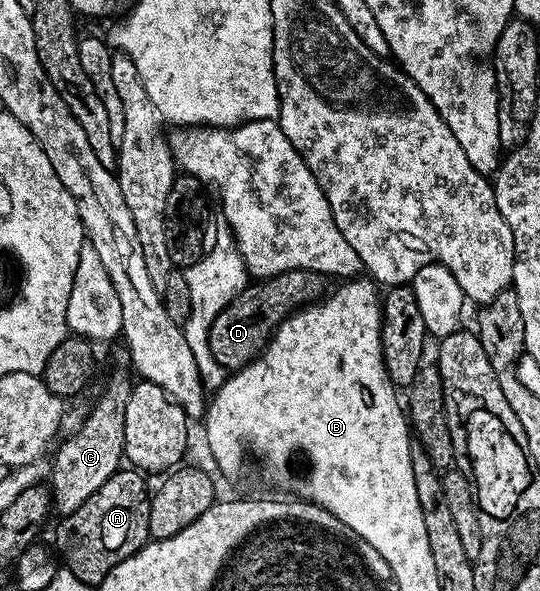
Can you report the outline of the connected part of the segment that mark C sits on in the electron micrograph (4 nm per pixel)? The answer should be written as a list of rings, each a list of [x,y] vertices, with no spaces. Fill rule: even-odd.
[[[117,371],[105,383],[101,396],[93,403],[93,408],[87,411],[77,431],[67,437],[57,456],[51,462],[51,503],[54,508],[61,510],[62,516],[69,515],[103,481],[107,481],[122,466],[125,459],[125,442],[123,441],[123,413],[127,409],[127,397],[131,397],[133,383],[123,372]]]

